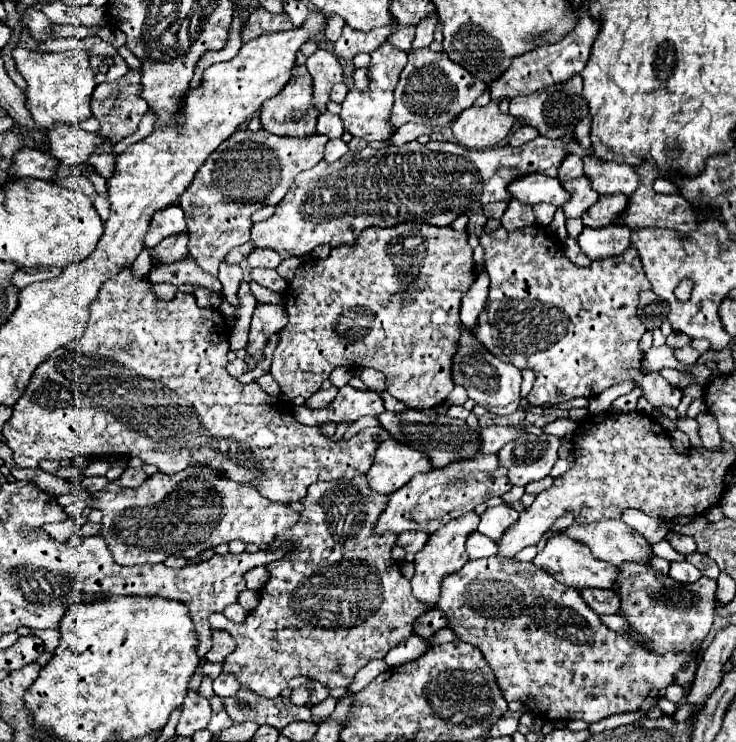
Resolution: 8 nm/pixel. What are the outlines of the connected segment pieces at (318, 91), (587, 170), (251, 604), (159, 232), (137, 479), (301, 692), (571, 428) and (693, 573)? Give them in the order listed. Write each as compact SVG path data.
M320 48L312 56L308 56L306 68L312 76L312 104L318 114L324 114L332 86L336 82L342 82L342 66L332 52Z
M582 156L584 174L590 178L592 188L598 194L624 192L626 196L636 192L640 180L636 180L636 170L632 166L620 166L616 162L602 162L594 156Z
M244 590L238 598L238 604L242 608L256 608L258 602L260 602L260 594L256 590Z
M172 204L172 206L166 206L164 210L158 210L152 216L148 232L144 236L144 244L146 248L154 248L166 236L178 234L178 232L186 232L186 220L184 220L182 208L178 204Z
M126 468L124 474L122 474L118 480L114 480L114 482L116 482L118 486L140 486L140 482L144 482L144 478L146 478L144 470Z
M304 684L304 686L300 686L300 688L296 688L296 690L292 690L292 696L290 696L290 700L294 702L294 704L308 704L308 700L310 700L310 688L312 688L312 684Z
M560 418L554 421L554 426L543 427L543 432L563 438L566 434L574 433L576 428L578 428L578 425L570 418Z
M682 560L682 562L672 562L670 564L670 576L676 580L676 582L682 582L682 584L690 584L690 582L696 582L702 574L696 566L692 566L690 562Z

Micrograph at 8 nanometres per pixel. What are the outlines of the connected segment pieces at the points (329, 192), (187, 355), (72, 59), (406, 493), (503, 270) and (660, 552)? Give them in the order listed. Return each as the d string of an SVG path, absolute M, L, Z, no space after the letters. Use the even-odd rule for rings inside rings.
M538 136L534 138L532 142L526 142L524 146L494 146L494 148L488 148L488 150L468 150L466 146L460 146L460 144L454 144L454 142L426 142L426 144L420 144L418 140L412 140L412 142L406 142L402 146L386 146L386 148L364 148L360 152L346 152L338 162L326 162L326 160L320 160L314 168L310 168L308 172L302 172L296 176L296 182L292 186L292 190L288 190L288 194L282 198L282 202L278 204L276 208L276 214L270 216L268 220L262 220L262 222L256 222L252 226L252 242L256 248L272 248L276 250L282 258L290 258L290 256L306 256L310 254L316 246L320 244L330 244L332 248L336 246L354 246L360 232L368 226L380 226L380 228L386 228L386 226L394 226L394 224L402 224L402 222L428 222L428 224L436 224L436 226L448 226L454 222L456 216L460 214L472 214L472 212L478 212L482 204L486 202L496 202L496 200L510 200L510 192L508 192L508 186L510 182L514 182L516 178L522 178L522 176L528 176L528 174L546 174L546 176L556 176L556 170L560 166L560 162L564 160L566 156L566 150L564 150L564 144L560 140L550 140L546 136Z
M128 270L124 274L118 274L116 278L108 280L100 290L98 298L90 304L90 324L86 326L84 334L76 338L74 342L62 346L60 350L52 352L48 362L42 362L34 374L30 384L26 386L20 402L16 402L12 418L4 424L2 436L6 438L8 446L14 450L14 462L18 468L36 468L40 460L64 460L64 458L76 458L76 456L138 456L142 462L156 466L160 472L174 474L180 472L188 466L212 466L214 470L224 470L228 478L236 478L236 482L256 482L260 486L260 492L274 500L274 502L294 502L302 500L308 492L308 486L318 482L318 480L342 480L342 478L354 478L360 474L366 474L374 462L374 452L376 446L384 440L390 438L390 434L382 426L374 428L364 428L358 434L354 434L350 440L332 440L330 436L320 432L320 426L304 426L296 422L292 410L284 404L280 398L268 396L256 382L250 384L240 384L238 378L230 378L226 372L226 354L230 350L228 344L228 326L224 332L224 316L214 310L214 308L200 308L196 304L196 296L192 294L182 294L178 292L174 300L164 302L158 300L152 290L150 282L146 278L132 278Z
M14 48L12 58L20 64L20 74L28 82L26 108L40 130L52 130L58 124L82 124L92 116L90 98L96 88L94 72L88 68L88 56L82 50L76 54L36 54L24 48Z
M480 454L480 458L470 458L468 462L454 462L452 466L444 466L444 470L430 470L426 474L416 474L406 486L402 486L400 490L396 490L388 496L386 508L382 510L382 514L378 516L378 520L374 524L374 532L376 534L382 534L382 532L402 534L402 532L410 532L410 530L422 530L422 532L430 534L430 532L436 532L440 526L444 526L448 520L462 516L466 510L474 510L478 504L486 502L490 496L502 496L510 488L512 488L512 484L508 482L504 468L498 464L496 454Z
M472 214L466 228L468 232L484 238L480 246L484 248L484 268L490 276L490 296L486 300L486 308L478 318L476 336L484 340L484 346L488 346L488 350L492 350L492 354L496 354L500 360L510 362L520 370L534 370L536 384L528 396L530 404L560 404L576 396L596 396L622 380L634 380L636 386L642 388L644 396L650 398L650 404L654 408L676 408L680 404L682 390L672 388L660 376L660 372L656 372L654 376L646 376L640 372L642 352L638 348L638 342L646 328L636 316L636 306L638 292L642 288L650 290L652 284L644 272L642 258L632 244L622 256L594 260L590 266L582 268L566 258L562 244L554 240L544 226L532 226L516 232L498 228L496 234L486 234L482 230L484 224L484 214Z
M662 540L652 545L652 552L654 552L656 556L660 556L660 558L670 560L670 562L672 562L672 560L682 560L682 558L684 558L684 556L682 556L680 552L676 552L666 540Z

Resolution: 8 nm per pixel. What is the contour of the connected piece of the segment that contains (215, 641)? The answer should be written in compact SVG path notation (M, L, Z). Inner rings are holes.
M212 630L212 648L206 654L206 660L222 662L234 648L236 648L236 644L232 642L232 636L226 630Z

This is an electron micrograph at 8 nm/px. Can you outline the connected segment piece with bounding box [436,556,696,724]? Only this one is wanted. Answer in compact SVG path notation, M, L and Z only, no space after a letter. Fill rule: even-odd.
M500 556L468 560L462 570L444 578L436 606L446 614L448 626L454 630L456 638L476 646L484 654L504 700L518 700L522 704L530 702L530 712L540 720L584 720L592 724L610 714L640 710L650 690L680 684L690 692L694 682L696 658L688 658L688 654L656 656L640 646L632 646L628 638L608 630L598 620L596 612L582 600L578 590L556 582L532 562Z

